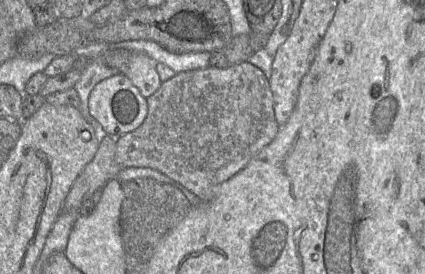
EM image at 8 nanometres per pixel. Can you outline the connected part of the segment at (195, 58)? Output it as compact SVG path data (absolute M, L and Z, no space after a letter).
M127 40L111 43L109 49L126 49L131 53L142 53L157 61L156 70L161 82L172 78L176 73L210 66L211 53L190 52L171 53L159 44L149 40Z

